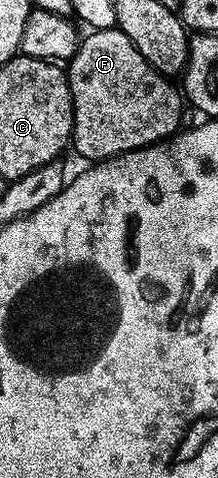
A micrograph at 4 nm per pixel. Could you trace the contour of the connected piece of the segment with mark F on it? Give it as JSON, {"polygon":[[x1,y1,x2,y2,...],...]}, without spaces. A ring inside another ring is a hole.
{"polygon":[[97,28,87,34,66,64,72,95,71,147,88,160,84,162,99,162,173,135,181,127,182,96,177,85,156,72,119,28]]}

